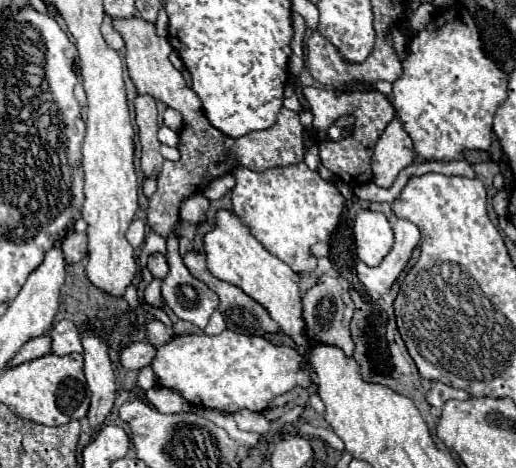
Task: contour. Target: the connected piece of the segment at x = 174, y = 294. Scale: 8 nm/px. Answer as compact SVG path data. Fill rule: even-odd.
M171 235L167 239L167 261L169 261L169 275L163 279L163 285L161 285L161 295L163 295L165 303L173 309L173 313L179 319L185 319L185 321L203 329L209 323L211 313L217 309L219 297L203 281L195 279L187 271L187 267L181 261L181 255L179 255L179 237L175 237L175 235Z

